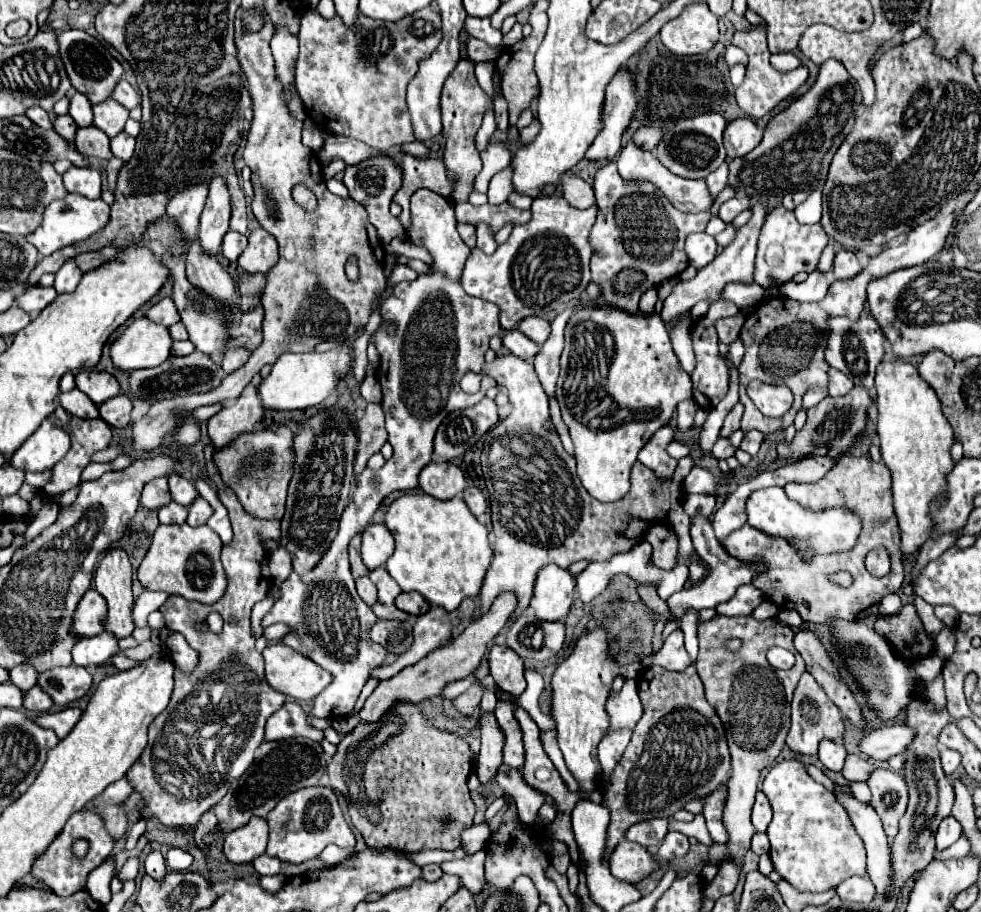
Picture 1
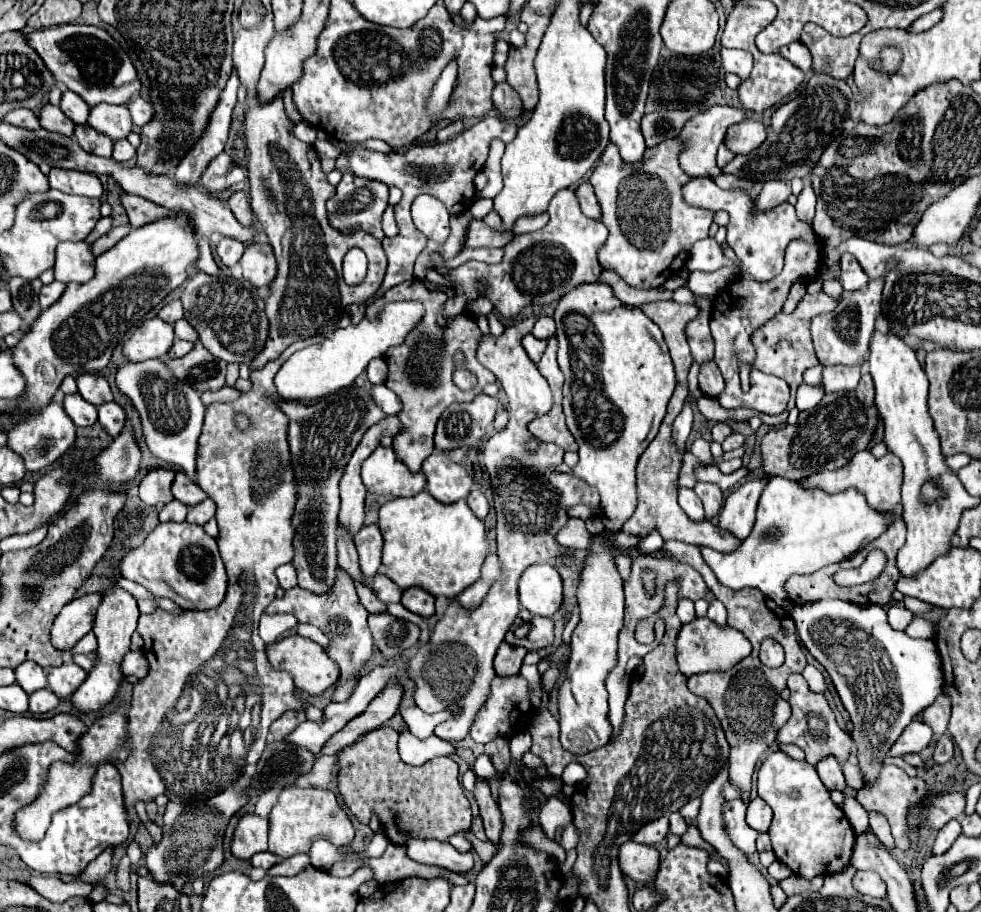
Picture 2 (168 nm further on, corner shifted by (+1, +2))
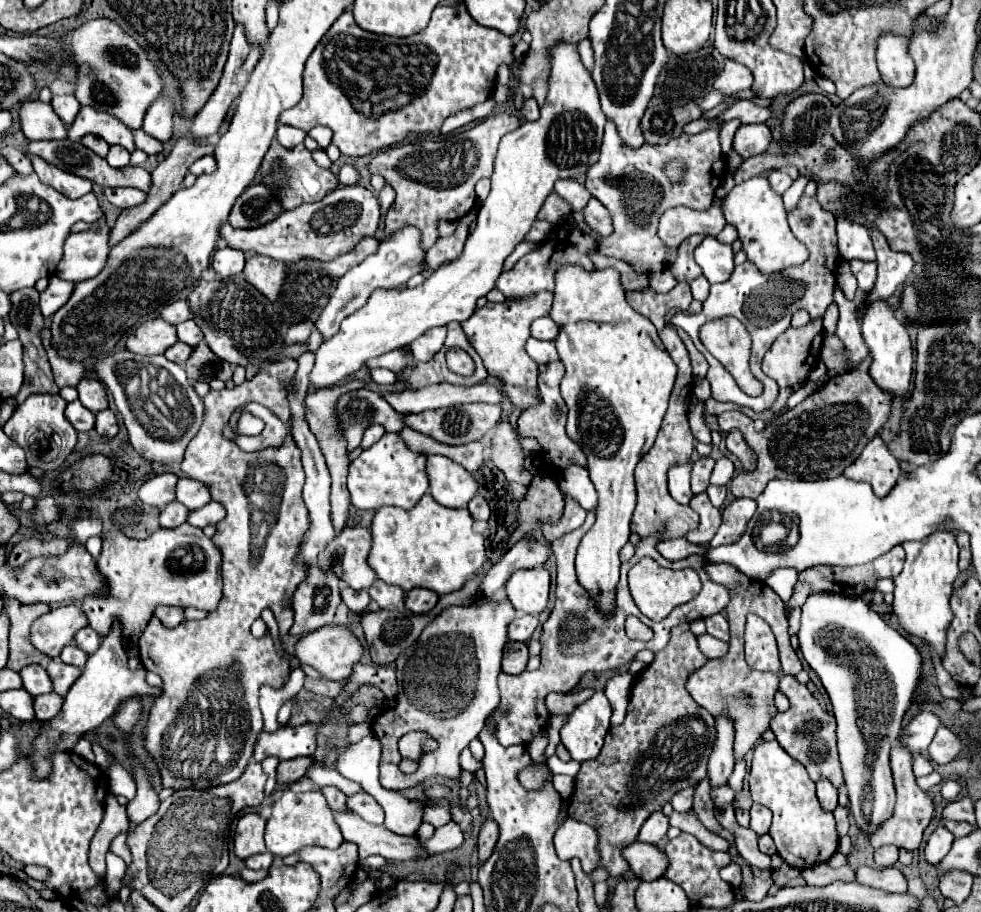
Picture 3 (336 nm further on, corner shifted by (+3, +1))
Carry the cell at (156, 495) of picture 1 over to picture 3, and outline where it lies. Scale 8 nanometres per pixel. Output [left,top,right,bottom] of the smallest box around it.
[139,474,177,508]

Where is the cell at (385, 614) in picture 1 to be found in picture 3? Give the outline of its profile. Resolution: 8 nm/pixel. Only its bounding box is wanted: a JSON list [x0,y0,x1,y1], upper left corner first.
[341,586,369,614]

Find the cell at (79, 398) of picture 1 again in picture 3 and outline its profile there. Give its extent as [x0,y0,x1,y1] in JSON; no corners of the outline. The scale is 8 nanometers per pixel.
[65,400,95,432]

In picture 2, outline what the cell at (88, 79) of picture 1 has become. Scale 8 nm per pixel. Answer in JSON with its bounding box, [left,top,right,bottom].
[27,23,141,107]

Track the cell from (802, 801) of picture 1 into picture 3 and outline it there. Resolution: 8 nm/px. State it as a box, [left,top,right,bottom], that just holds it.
[749,740,839,868]

